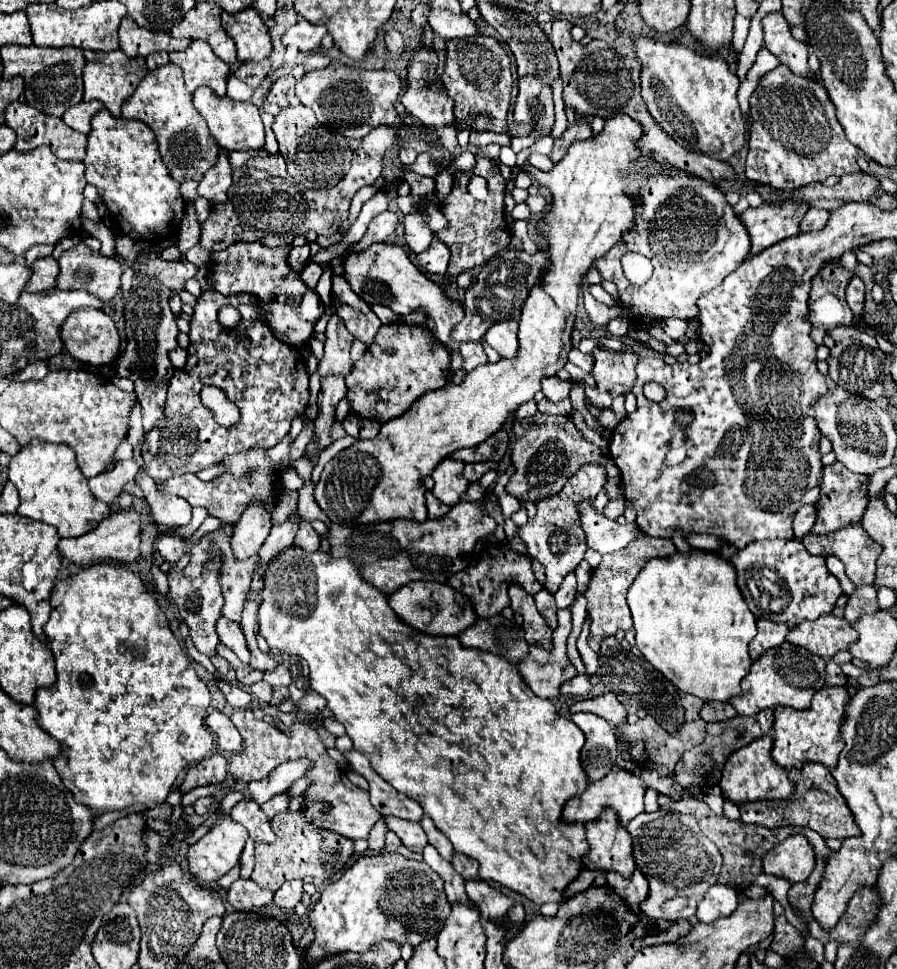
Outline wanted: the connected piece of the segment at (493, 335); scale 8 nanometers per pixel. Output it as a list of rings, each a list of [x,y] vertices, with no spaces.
[[[504,320],[490,326],[486,332],[486,342],[504,358],[512,358],[518,350],[518,322],[516,320]]]

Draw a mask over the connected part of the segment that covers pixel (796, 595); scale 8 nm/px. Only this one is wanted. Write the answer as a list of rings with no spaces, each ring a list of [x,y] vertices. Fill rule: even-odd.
[[[792,538],[792,540],[764,540],[764,542],[752,542],[748,544],[746,548],[742,548],[734,558],[732,558],[732,564],[736,566],[736,572],[738,572],[738,586],[744,594],[744,600],[750,608],[750,612],[756,616],[756,618],[768,618],[768,612],[764,612],[760,606],[756,606],[754,598],[750,596],[750,590],[748,590],[748,572],[752,568],[756,570],[762,570],[762,566],[768,566],[770,570],[776,572],[776,576],[788,586],[788,592],[792,596],[792,602],[788,604],[786,612],[780,612],[778,614],[778,620],[780,622],[786,622],[788,626],[796,626],[804,620],[816,620],[822,612],[832,612],[834,610],[834,604],[836,600],[840,598],[842,594],[842,588],[840,588],[840,582],[836,580],[836,576],[832,576],[826,568],[826,562],[822,556],[812,556],[804,550],[802,542]]]

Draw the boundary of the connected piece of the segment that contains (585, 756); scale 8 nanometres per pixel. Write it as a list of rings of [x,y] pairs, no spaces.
[[[588,712],[574,714],[572,722],[586,736],[586,744],[580,752],[586,778],[588,782],[596,782],[616,766],[618,744],[614,740],[614,730],[604,718]]]

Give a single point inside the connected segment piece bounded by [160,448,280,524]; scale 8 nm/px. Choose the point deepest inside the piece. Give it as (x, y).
(226, 497)

